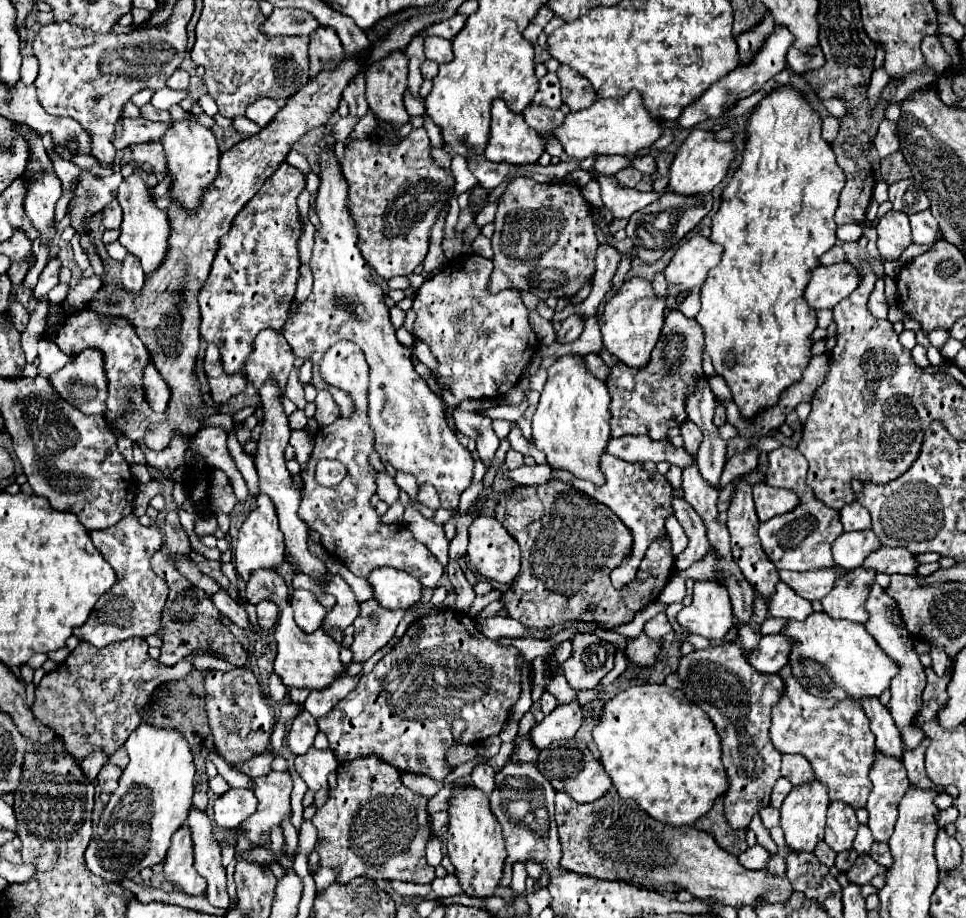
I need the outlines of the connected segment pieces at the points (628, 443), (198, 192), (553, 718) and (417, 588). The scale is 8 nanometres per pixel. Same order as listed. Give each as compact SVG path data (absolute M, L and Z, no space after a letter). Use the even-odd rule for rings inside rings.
M621 436L607 442L607 452L627 462L673 462L679 468L691 464L693 456L681 448L677 450L669 440L651 440L649 436Z
M181 120L171 124L169 132L161 138L161 144L167 154L167 176L171 178L171 204L195 212L201 206L201 196L209 190L209 184L213 184L213 180L219 176L221 152L217 148L217 140L209 128L193 120Z
M577 700L569 704L559 704L551 714L547 714L539 724L533 726L529 738L535 750L545 750L551 742L573 738L581 726L581 706Z
M375 568L367 576L375 598L389 610L407 610L421 600L421 584L407 572L395 568Z

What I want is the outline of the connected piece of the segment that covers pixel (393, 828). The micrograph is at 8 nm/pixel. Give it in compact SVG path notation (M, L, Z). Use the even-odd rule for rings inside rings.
M363 756L351 762L341 762L337 768L337 790L329 792L325 806L317 808L313 824L319 832L317 852L321 864L339 866L339 882L349 882L353 876L369 876L373 880L403 880L431 884L435 880L435 868L425 864L425 844L431 836L429 814L425 810L427 800L413 794L399 778L399 772L377 756Z

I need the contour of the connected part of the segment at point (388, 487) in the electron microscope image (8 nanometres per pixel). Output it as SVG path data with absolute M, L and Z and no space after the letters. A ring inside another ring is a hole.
M379 474L377 478L377 494L383 502L387 502L389 506L399 498L399 486L393 482L393 478L389 474Z

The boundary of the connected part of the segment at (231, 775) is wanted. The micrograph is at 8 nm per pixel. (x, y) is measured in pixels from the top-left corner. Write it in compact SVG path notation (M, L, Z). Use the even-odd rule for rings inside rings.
M215 751L209 753L208 760L217 766L219 774L227 780L227 784L231 788L253 788L253 780L247 774L243 774L243 772L235 770L233 766L229 766Z

